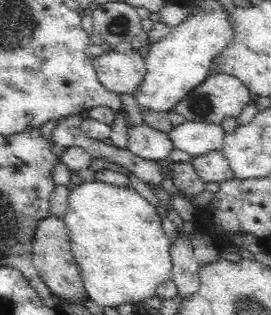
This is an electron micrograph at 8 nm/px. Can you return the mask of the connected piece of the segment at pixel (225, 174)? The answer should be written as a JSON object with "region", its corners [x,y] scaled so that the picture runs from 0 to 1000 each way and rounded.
{"region":[[[779,476],[742,492],[712,492],[697,521],[756,581],[819,584],[860,568],[860,546],[845,537],[838,502],[819,476]]]}

